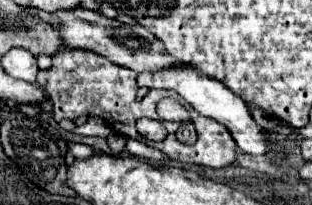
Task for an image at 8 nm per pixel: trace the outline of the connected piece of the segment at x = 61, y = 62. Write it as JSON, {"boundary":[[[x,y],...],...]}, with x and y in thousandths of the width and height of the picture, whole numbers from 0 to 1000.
{"boundary":[[[196,229],[183,268],[170,268],[170,317],[157,337],[131,337],[119,356],[119,405],[151,444],[157,483],[170,493],[170,541],[176,580],[253,580],[253,571],[324,571],[349,600],[349,620],[369,649],[465,688],[465,668],[446,659],[433,629],[433,590],[452,571],[478,580],[510,580],[497,551],[497,522],[516,483],[554,473],[580,493],[580,473],[561,444],[522,444],[522,434],[484,434],[474,459],[439,493],[439,395],[433,356],[413,346],[407,327],[375,327],[330,268],[311,268],[298,249],[272,239],[221,239]]]}

